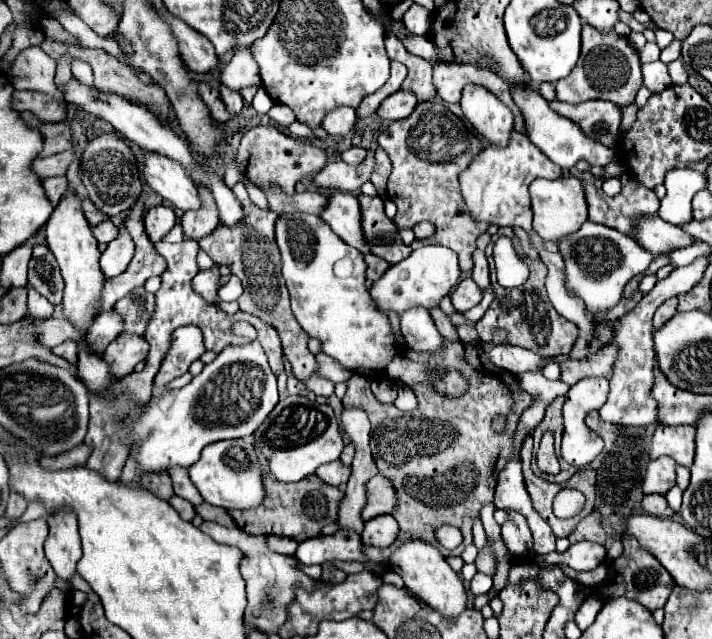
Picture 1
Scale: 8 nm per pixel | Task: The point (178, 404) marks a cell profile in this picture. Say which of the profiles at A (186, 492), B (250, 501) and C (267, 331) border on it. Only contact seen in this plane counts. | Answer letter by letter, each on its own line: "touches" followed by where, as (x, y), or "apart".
A: touches (177, 466)
B: touches (215, 442)
C: touches (266, 356)

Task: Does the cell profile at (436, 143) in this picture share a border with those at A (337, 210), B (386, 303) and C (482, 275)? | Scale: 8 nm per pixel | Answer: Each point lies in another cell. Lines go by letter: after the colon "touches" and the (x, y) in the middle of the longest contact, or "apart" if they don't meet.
A: apart
B: touches (452, 250)
C: touches (472, 260)

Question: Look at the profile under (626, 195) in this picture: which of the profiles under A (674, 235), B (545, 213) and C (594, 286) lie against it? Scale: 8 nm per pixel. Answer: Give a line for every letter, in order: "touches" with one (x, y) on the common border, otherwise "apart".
A: touches (637, 218)
B: touches (586, 201)
C: touches (611, 228)

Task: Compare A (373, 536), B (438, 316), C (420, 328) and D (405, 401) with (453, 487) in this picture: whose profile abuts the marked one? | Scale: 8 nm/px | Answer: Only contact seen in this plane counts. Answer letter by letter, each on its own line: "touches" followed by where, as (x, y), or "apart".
A: touches (397, 523)
B: touches (450, 339)
C: touches (427, 351)
D: touches (416, 405)

